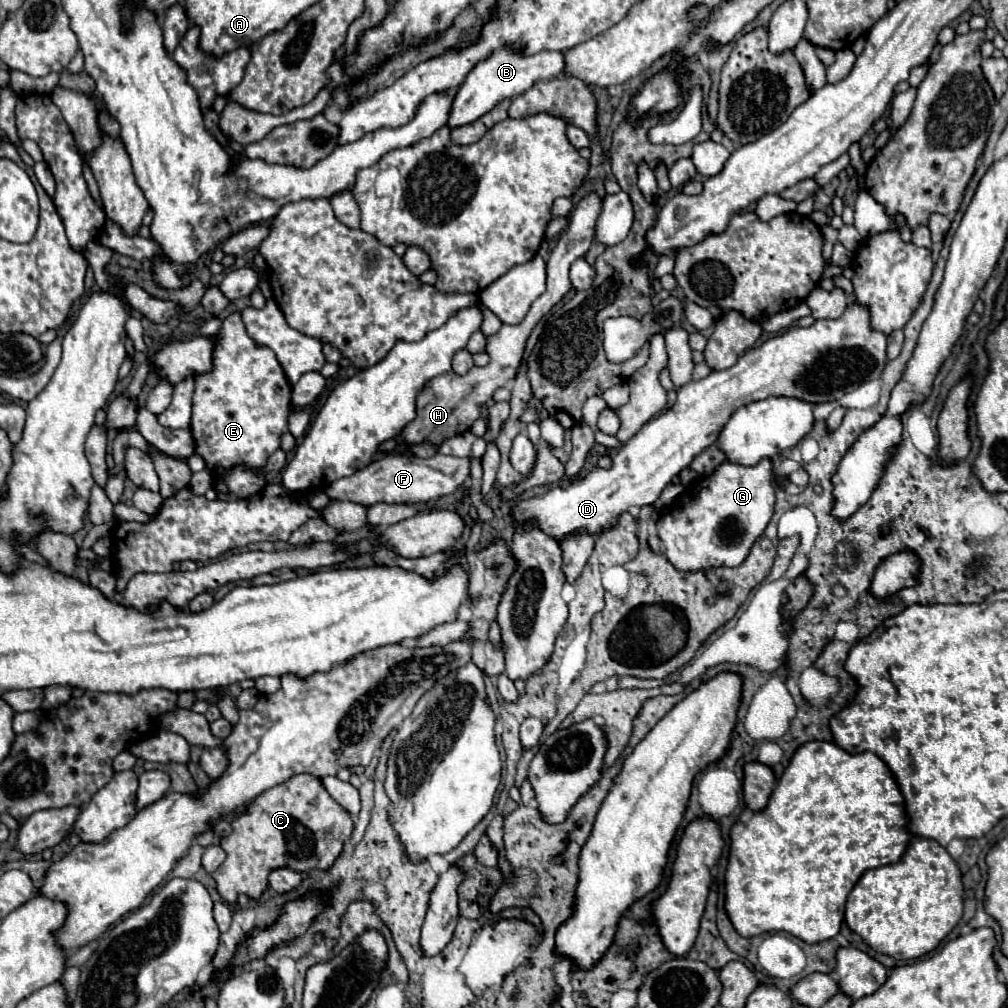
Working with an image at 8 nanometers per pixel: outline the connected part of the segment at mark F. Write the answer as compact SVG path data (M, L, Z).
M434 454L432 458L418 458L418 456L386 456L382 460L374 460L370 466L354 472L348 478L334 480L324 492L330 500L340 502L358 502L364 508L374 504L416 504L436 500L440 496L452 494L460 488L470 476L470 460L472 458L454 458L444 454Z

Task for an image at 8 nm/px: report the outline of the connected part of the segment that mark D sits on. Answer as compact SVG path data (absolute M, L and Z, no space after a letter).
M852 302L852 304L848 304L846 312L844 312L840 318L836 318L836 320L816 320L816 322L814 322L812 326L808 326L808 328L790 328L790 330L786 330L784 334L778 334L778 336L774 336L774 338L768 338L762 346L746 350L732 368L728 368L728 370L714 370L714 372L710 372L710 376L706 376L706 378L702 378L702 380L692 380L692 382L684 384L684 386L678 390L678 400L676 400L676 404L674 404L668 412L662 412L660 416L656 416L656 418L652 418L650 422L646 422L646 426L642 426L642 428L612 456L612 466L610 466L610 470L606 470L606 468L592 468L590 472L584 472L582 476L578 476L576 482L568 482L568 484L564 484L564 486L554 486L554 488L550 488L548 492L544 492L542 496L534 496L534 498L528 498L528 500L520 500L518 504L512 506L510 518L514 520L514 526L516 526L516 528L520 526L520 528L528 530L528 528L534 524L534 526L538 526L542 532L546 532L548 536L552 536L552 538L558 540L558 542L562 542L562 540L564 540L566 536L570 536L570 534L592 534L592 536L598 536L600 532L614 528L614 526L618 524L620 514L626 512L630 506L654 504L654 502L660 498L662 490L672 482L672 478L678 476L680 470L688 468L690 462L692 462L702 450L706 450L708 446L712 446L712 444L718 440L718 434L720 434L722 426L728 422L730 414L732 414L734 410L738 410L740 406L746 406L746 404L758 402L758 400L766 400L766 398L770 398L770 396L788 396L788 398L798 398L798 400L804 400L804 402L810 402L810 404L840 400L842 394L848 394L848 392L856 390L858 386L862 386L864 382L870 382L870 380L878 378L880 372L882 372L882 368L884 368L884 364L886 364L886 336L884 336L882 332L872 330L872 328L870 328L868 310L866 310L864 306L858 306L858 304Z

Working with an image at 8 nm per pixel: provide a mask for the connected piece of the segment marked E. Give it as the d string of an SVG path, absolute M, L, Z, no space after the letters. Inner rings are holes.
M234 312L228 318L224 318L212 352L212 370L206 374L194 374L194 382L196 388L192 398L194 404L190 432L194 438L194 452L206 462L206 470L218 474L220 468L230 470L234 466L244 466L252 470L264 466L268 456L280 448L282 434L288 432L288 416L292 412L292 388L276 354L268 346L258 346L246 334L240 312Z

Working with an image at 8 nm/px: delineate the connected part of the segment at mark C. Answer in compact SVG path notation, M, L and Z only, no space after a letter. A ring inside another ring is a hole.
M298 774L286 780L284 784L278 784L264 794L260 794L240 816L232 822L232 834L222 838L220 846L226 852L226 860L222 866L212 872L212 878L216 880L216 890L222 896L222 900L234 904L238 900L238 894L246 894L250 900L258 900L264 890L268 888L268 874L278 868L290 868L294 872L310 872L314 868L328 870L336 858L342 852L344 840L352 834L352 818L350 814L326 792L322 786L322 780L312 774Z

